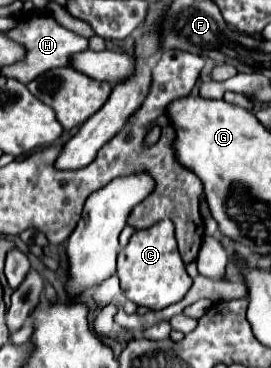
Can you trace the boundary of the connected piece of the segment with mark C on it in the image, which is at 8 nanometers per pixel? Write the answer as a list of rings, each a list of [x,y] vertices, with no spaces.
[[[161,220],[147,230],[137,230],[129,244],[117,256],[117,276],[121,280],[121,290],[127,300],[135,302],[137,306],[147,306],[153,310],[161,310],[169,304],[183,300],[189,292],[193,280],[185,270],[185,262],[179,256],[173,222]]]

